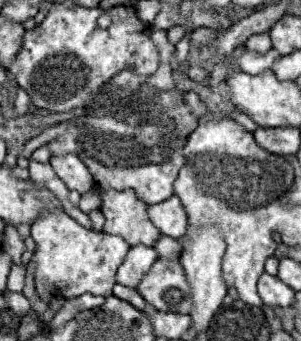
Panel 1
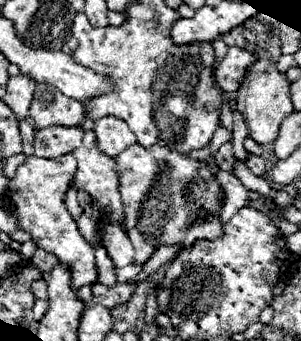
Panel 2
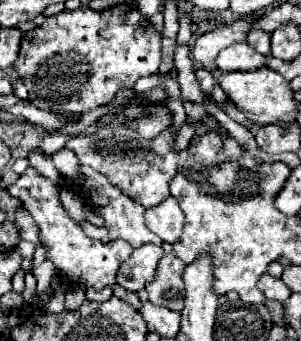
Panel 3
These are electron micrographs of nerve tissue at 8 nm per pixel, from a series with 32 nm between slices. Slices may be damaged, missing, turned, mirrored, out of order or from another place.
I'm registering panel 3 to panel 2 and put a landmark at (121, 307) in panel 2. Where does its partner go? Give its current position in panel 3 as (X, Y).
(15, 138)

